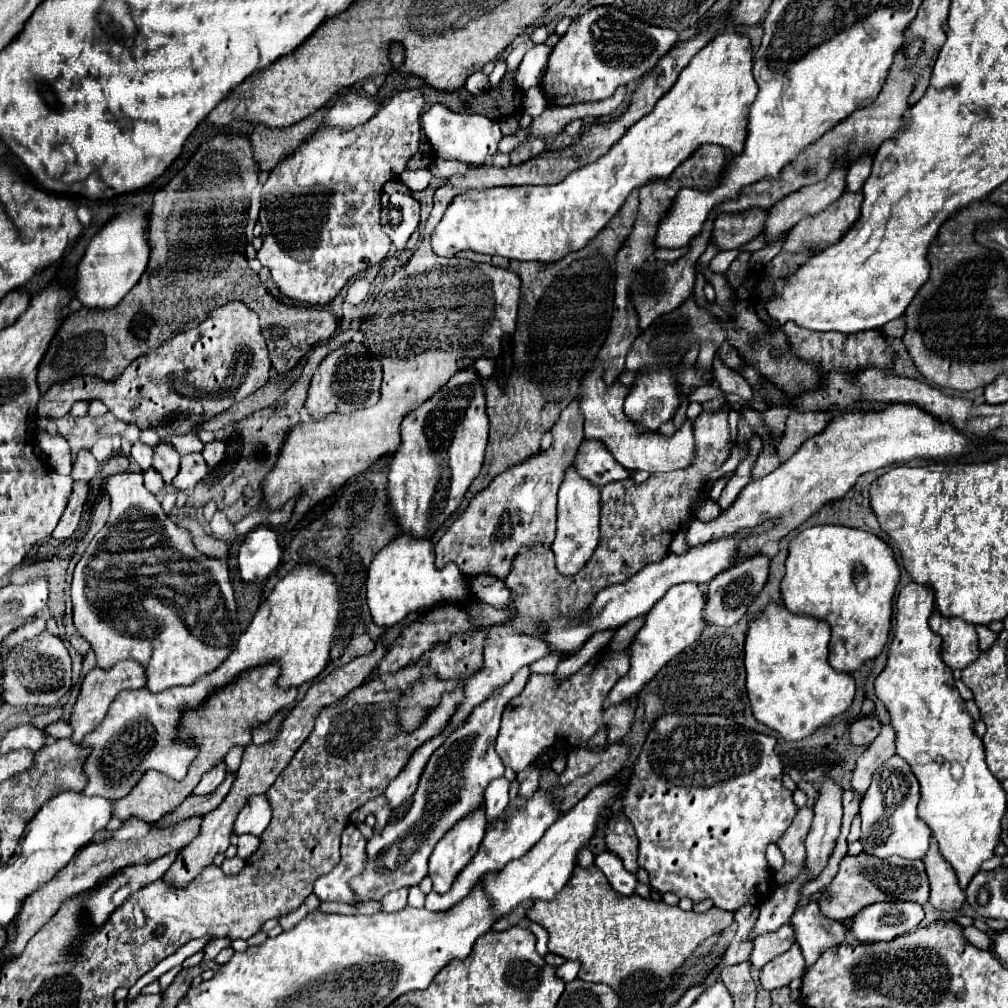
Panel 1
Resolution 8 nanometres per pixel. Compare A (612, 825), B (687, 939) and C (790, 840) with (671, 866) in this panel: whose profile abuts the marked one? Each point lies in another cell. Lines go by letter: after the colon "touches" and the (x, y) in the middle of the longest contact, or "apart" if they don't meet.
A: touches (634, 833)
B: touches (723, 909)
C: touches (788, 827)

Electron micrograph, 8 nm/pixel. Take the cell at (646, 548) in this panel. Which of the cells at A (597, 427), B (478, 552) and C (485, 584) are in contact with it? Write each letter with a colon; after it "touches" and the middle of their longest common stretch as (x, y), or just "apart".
A: touches (690, 462)
B: touches (519, 553)
C: touches (509, 590)

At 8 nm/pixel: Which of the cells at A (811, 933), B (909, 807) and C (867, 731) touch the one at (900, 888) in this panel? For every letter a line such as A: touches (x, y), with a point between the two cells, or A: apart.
A: touches (828, 917)
B: touches (890, 856)
C: apart

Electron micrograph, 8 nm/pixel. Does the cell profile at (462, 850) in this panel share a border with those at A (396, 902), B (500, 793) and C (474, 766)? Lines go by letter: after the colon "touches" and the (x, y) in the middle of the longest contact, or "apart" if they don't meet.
A: apart
B: touches (485, 814)
C: touches (445, 833)

